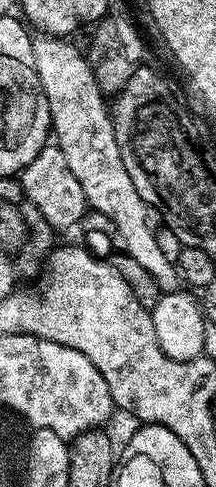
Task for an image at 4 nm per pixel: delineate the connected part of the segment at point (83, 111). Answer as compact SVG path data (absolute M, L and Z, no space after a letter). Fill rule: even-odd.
M42 31L36 32L31 38L35 70L49 103L54 140L59 146L61 155L65 155L65 163L69 163L69 171L73 171L77 183L81 183L81 191L85 191L88 206L94 212L105 215L105 219L111 221L113 233L123 240L122 252L128 257L137 259L137 263L141 263L141 267L145 267L145 271L153 275L163 293L176 292L181 285L176 262L165 259L157 239L153 239L153 231L149 231L149 223L145 223L145 211L149 207L143 202L141 195L137 195L137 187L133 187L133 179L129 179L129 171L125 171L125 163L121 163L121 147L117 147L115 125L111 121L111 110L105 100L105 94L97 87L97 79L93 79L93 71L86 56L80 50L78 53L71 43L70 40L52 37L50 33Z

